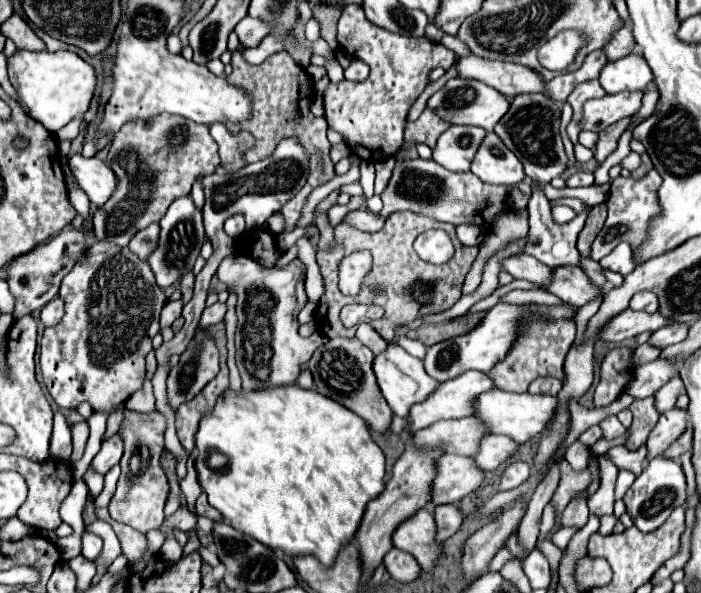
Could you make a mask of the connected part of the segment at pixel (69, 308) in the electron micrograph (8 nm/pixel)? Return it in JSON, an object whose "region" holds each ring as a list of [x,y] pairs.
{"region":[[[93,242],[89,246],[87,254],[61,282],[59,296],[65,300],[65,316],[57,326],[45,328],[41,338],[43,382],[55,404],[63,410],[89,402],[95,412],[111,412],[145,382],[145,356],[153,350],[151,340],[159,332],[159,314],[167,296],[157,286],[147,262],[139,260],[129,248],[117,248],[109,242]]]}

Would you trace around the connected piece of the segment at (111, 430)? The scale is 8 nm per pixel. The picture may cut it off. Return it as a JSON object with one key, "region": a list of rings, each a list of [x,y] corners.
{"region":[[[125,408],[115,410],[113,414],[109,414],[109,420],[107,420],[107,430],[105,430],[105,438],[109,438],[109,436],[117,434],[117,432],[119,432],[119,428],[121,428],[121,422],[123,422],[123,420],[125,420]]]}

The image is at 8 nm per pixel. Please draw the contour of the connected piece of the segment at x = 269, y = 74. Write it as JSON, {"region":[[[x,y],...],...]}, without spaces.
{"region":[[[239,44],[237,52],[233,52],[233,60],[231,60],[231,66],[233,66],[233,74],[227,76],[229,84],[231,86],[242,86],[249,92],[251,100],[253,100],[253,112],[249,116],[249,120],[243,120],[243,124],[225,124],[229,128],[229,132],[237,132],[237,130],[249,130],[253,136],[255,136],[255,146],[245,150],[243,152],[243,160],[245,164],[249,162],[257,162],[257,160],[263,160],[267,156],[271,156],[277,148],[277,144],[283,140],[283,138],[291,138],[291,136],[297,136],[301,138],[301,144],[307,152],[307,156],[311,156],[317,148],[323,150],[323,172],[319,174],[317,168],[309,170],[309,180],[305,184],[305,196],[293,196],[283,208],[281,208],[281,214],[285,218],[285,232],[293,230],[297,226],[297,220],[301,218],[301,210],[307,202],[307,196],[323,182],[329,182],[335,172],[333,172],[333,162],[329,158],[329,150],[331,150],[331,144],[327,140],[327,124],[313,124],[315,116],[311,114],[311,110],[307,108],[307,112],[303,112],[301,108],[301,88],[299,88],[299,74],[301,74],[301,66],[287,54],[287,52],[277,52],[273,56],[269,56],[263,64],[259,66],[253,66],[249,62],[245,62],[243,58],[243,50],[245,46]]]}

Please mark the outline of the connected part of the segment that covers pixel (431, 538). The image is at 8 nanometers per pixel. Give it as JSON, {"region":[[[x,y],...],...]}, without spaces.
{"region":[[[421,508],[409,520],[403,520],[393,532],[393,546],[413,554],[423,570],[431,570],[439,556],[433,512]]]}

